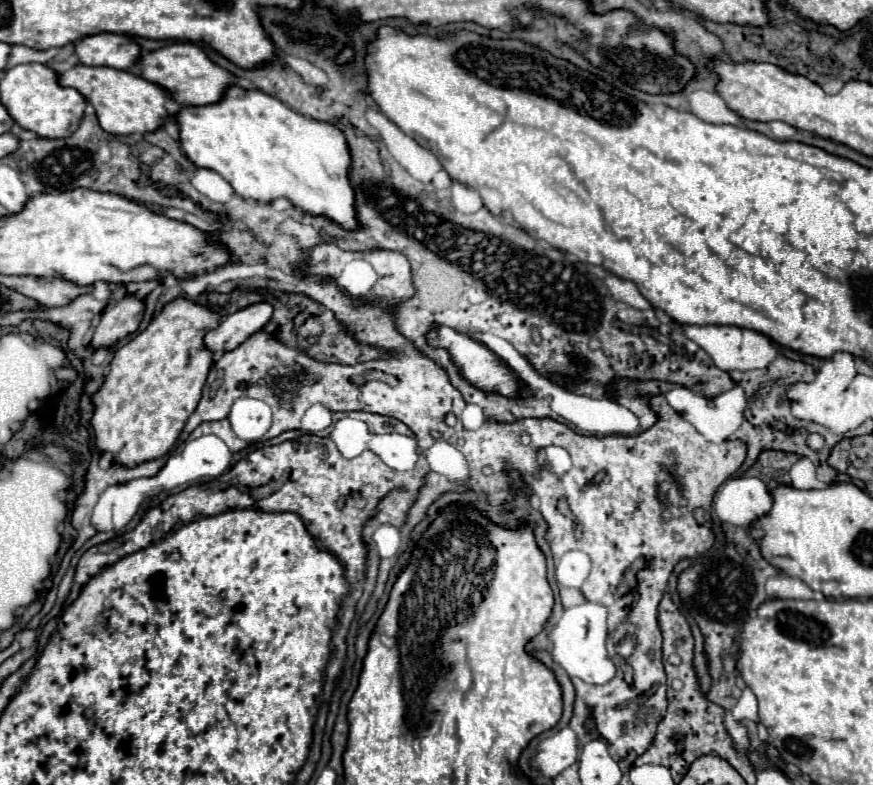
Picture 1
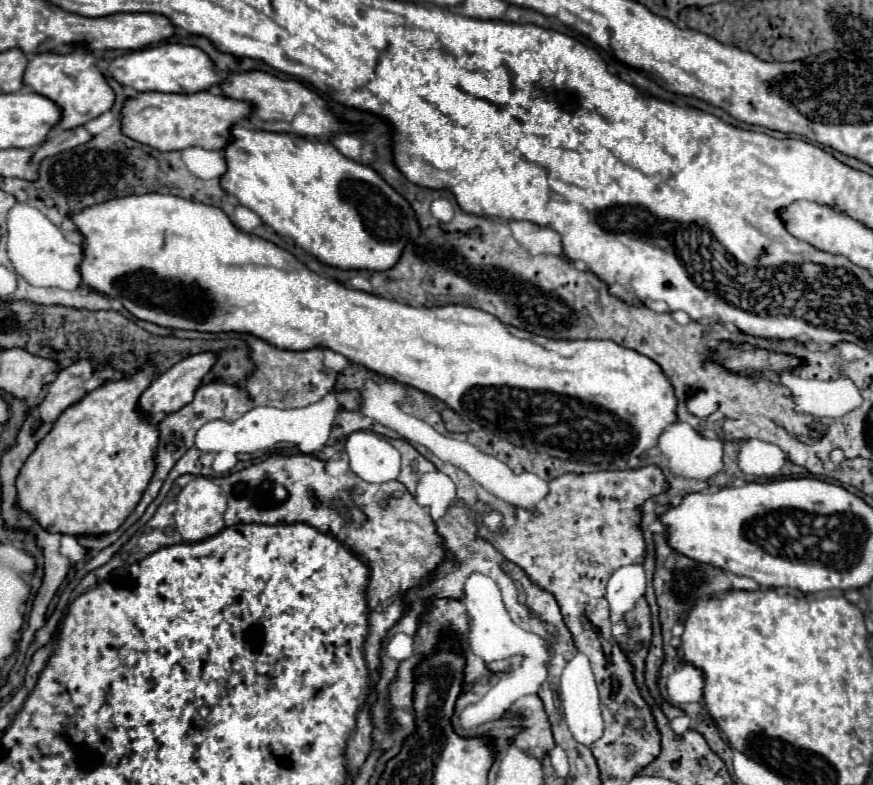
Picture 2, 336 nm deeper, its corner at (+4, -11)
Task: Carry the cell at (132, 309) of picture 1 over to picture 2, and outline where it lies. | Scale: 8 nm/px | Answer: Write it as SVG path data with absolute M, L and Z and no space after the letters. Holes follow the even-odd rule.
M76 361L72 367L66 367L56 373L54 383L48 387L44 401L38 405L40 423L54 423L62 411L76 405L84 397L82 383L92 377L94 369L90 361Z

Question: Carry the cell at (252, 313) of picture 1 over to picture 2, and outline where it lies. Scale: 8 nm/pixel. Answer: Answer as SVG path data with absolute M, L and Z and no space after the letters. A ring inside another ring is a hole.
M198 353L182 359L180 363L176 363L156 379L152 379L148 389L138 399L138 411L144 413L146 417L154 417L158 413L166 413L166 415L176 413L178 409L182 409L182 405L188 405L192 401L196 389L200 387L202 377L210 371L212 365L214 365L214 353Z

